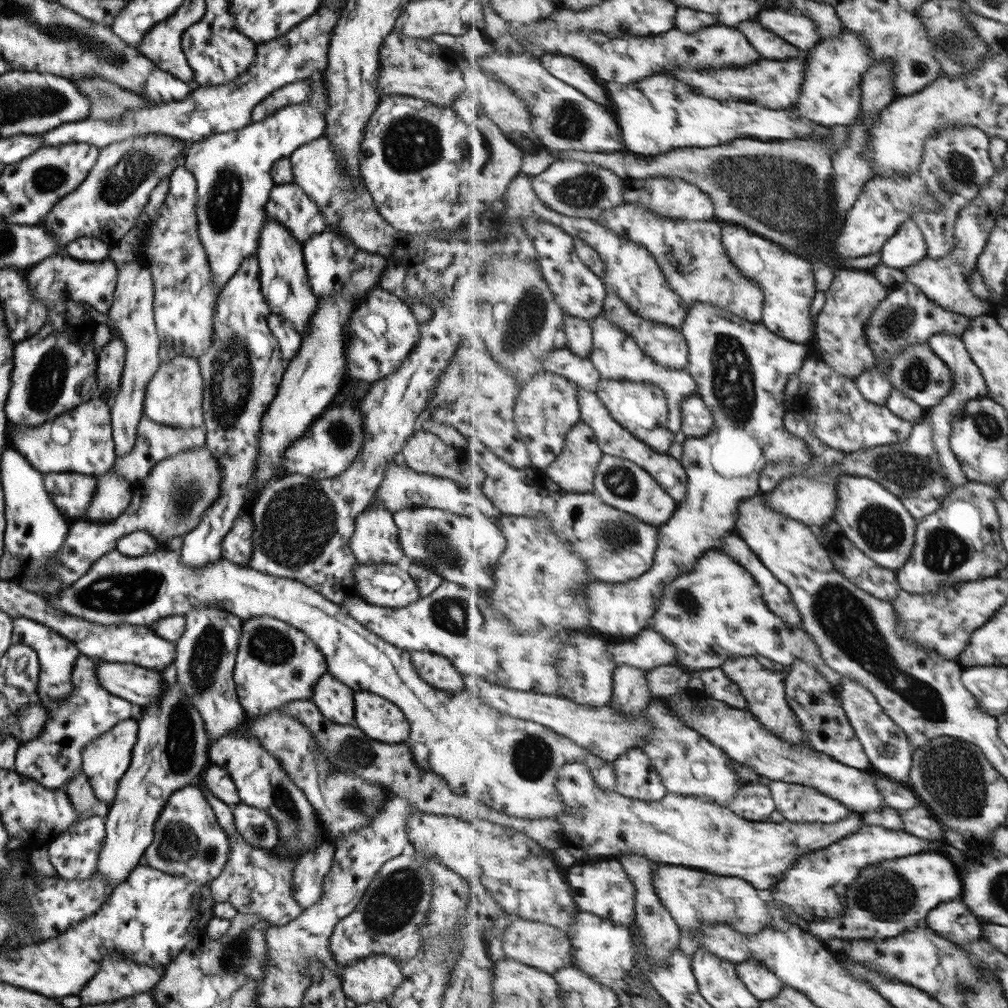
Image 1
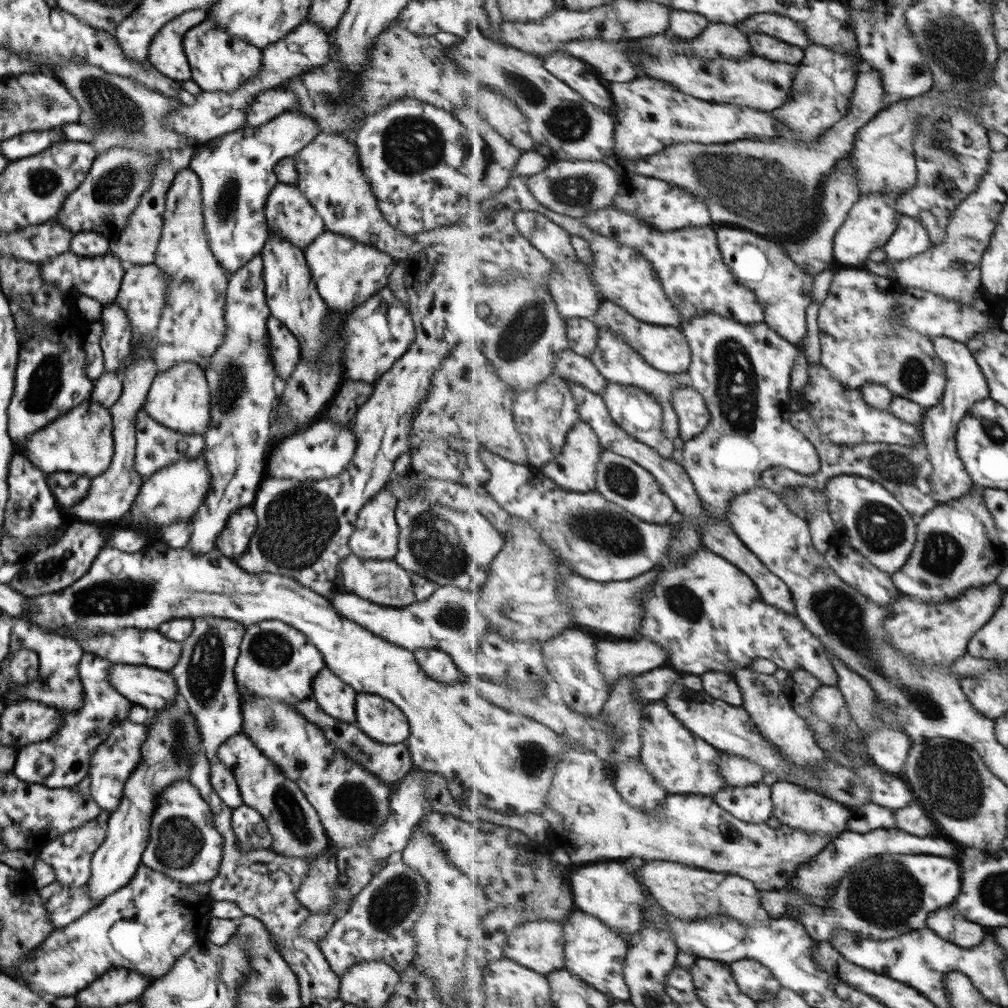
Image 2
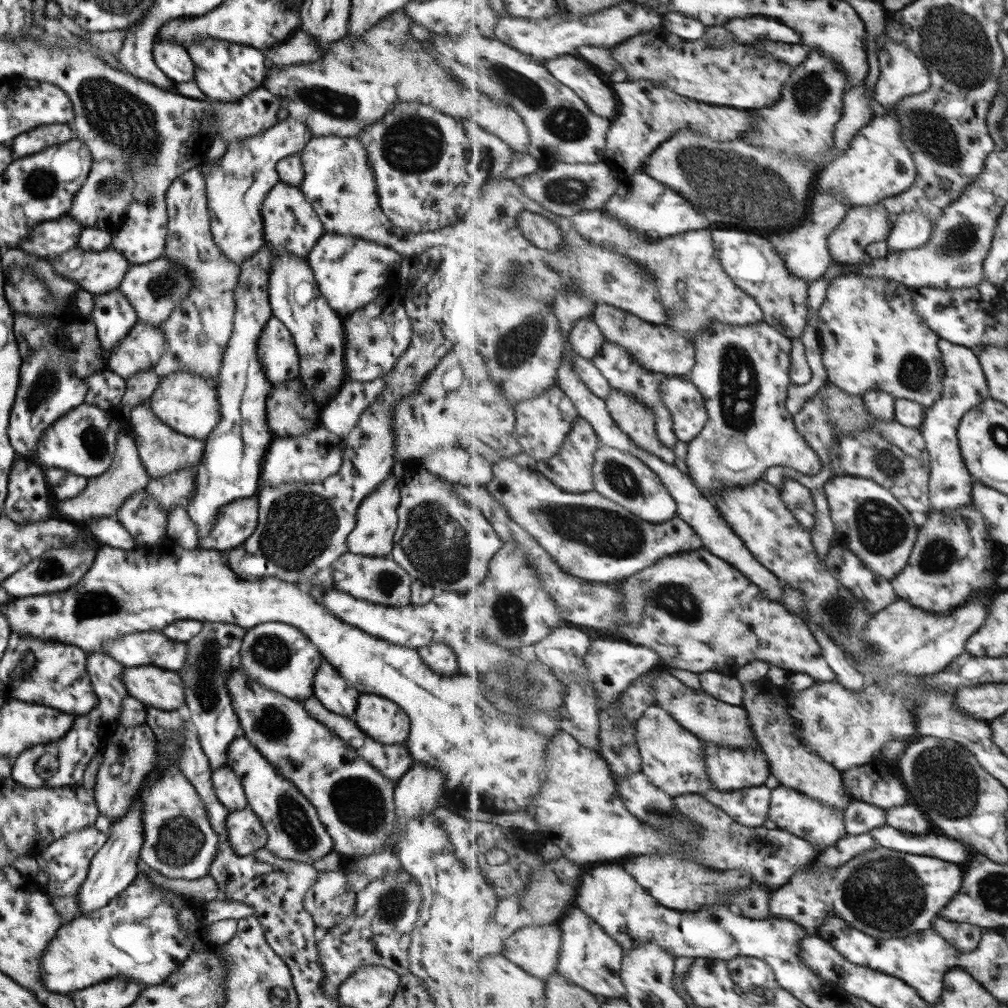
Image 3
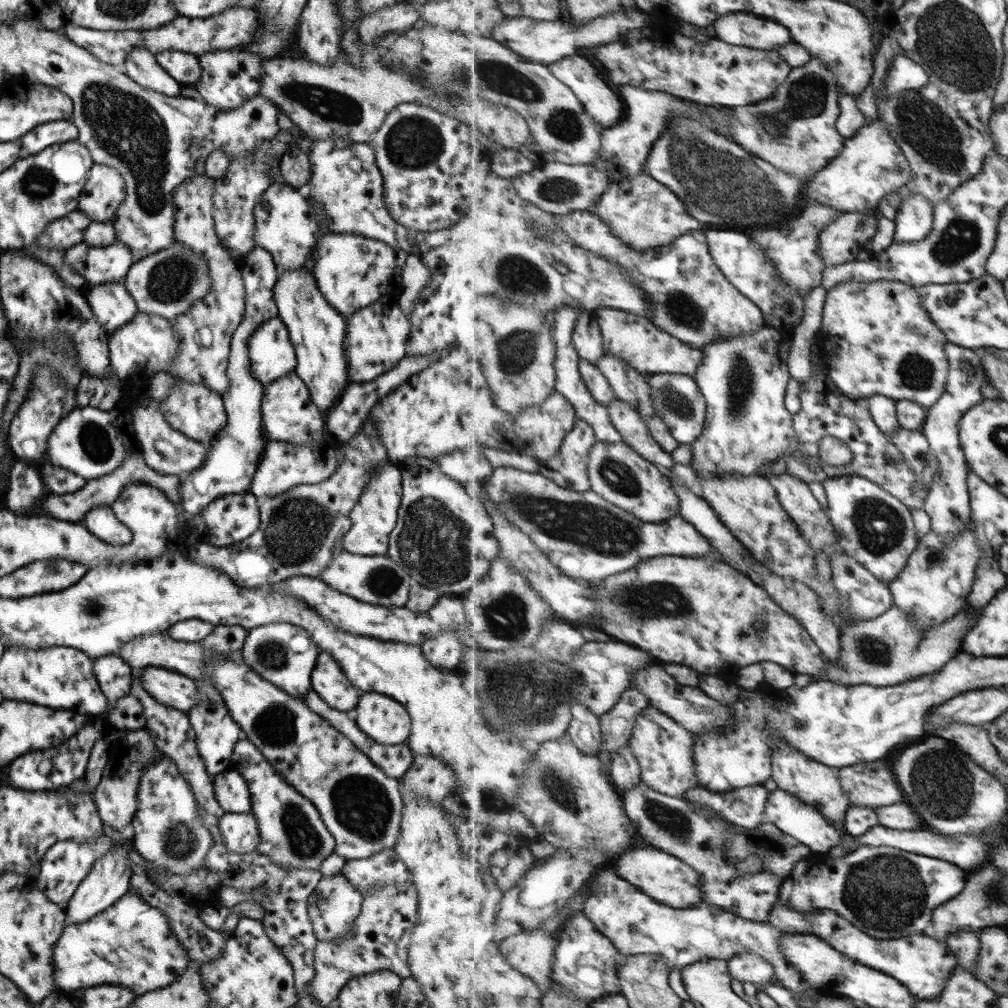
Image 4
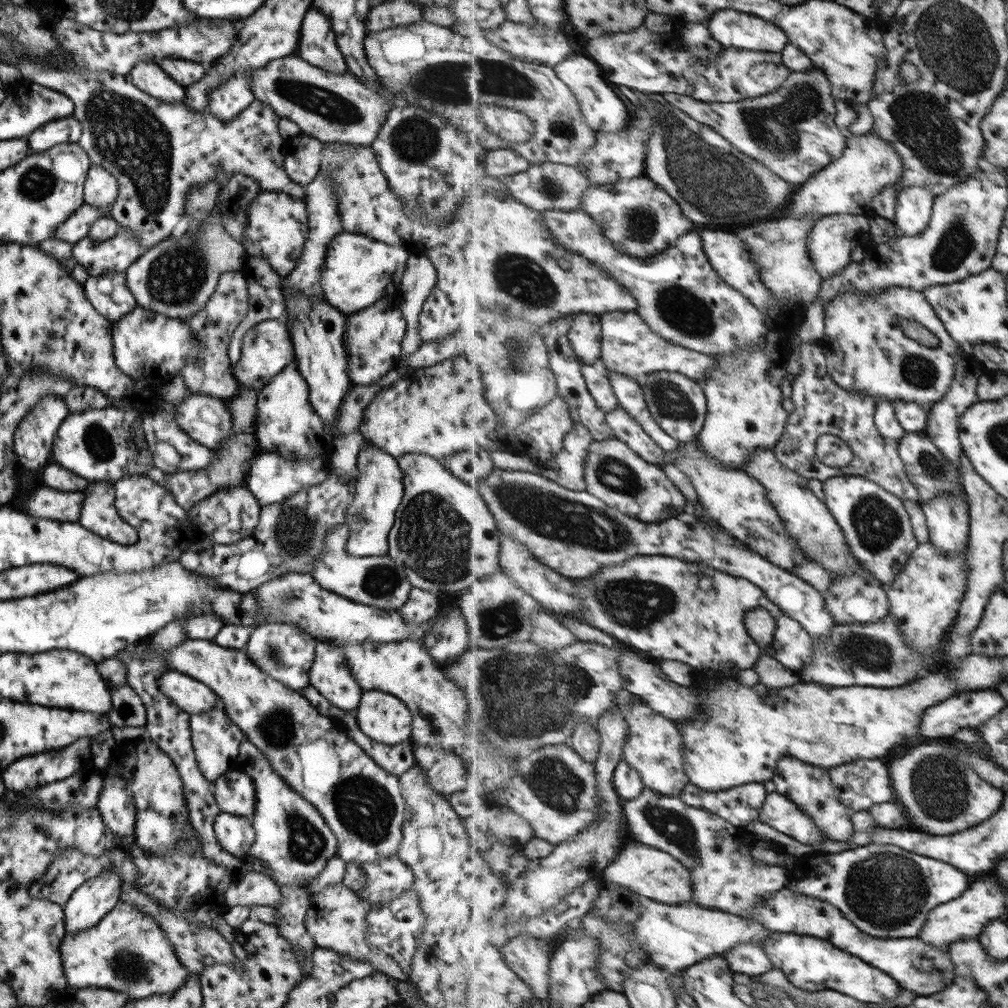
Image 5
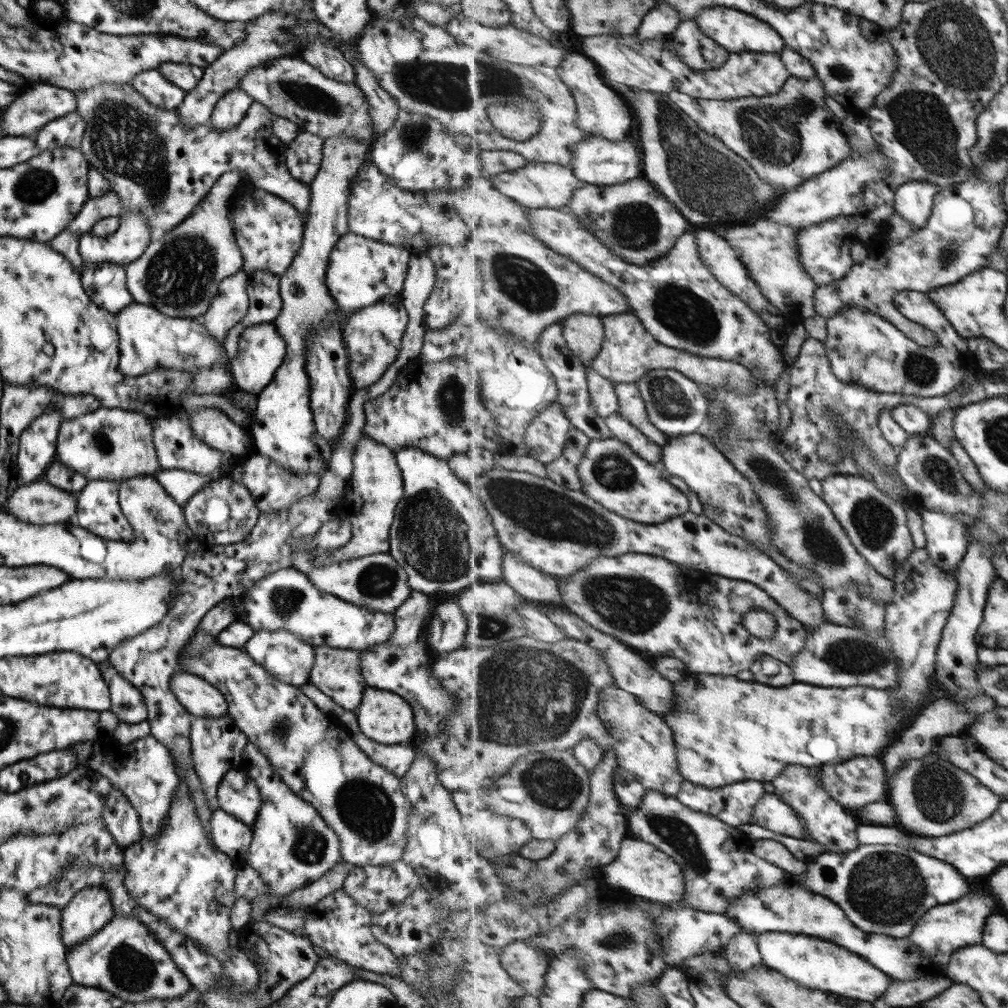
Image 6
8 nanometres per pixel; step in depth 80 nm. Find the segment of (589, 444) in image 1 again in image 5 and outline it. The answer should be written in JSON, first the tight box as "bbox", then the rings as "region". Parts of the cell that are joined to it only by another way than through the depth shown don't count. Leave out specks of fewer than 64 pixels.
{"bbox":[541,422,594,491],"region":[[[577,422],[574,429],[565,437],[563,450],[541,462],[542,475],[569,490],[587,491],[585,465],[594,440],[590,430]]]}

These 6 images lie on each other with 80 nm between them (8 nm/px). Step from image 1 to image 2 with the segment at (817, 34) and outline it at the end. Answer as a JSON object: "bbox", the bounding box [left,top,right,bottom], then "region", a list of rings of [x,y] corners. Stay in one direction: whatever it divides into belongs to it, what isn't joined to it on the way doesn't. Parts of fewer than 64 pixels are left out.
{"bbox":[736,14,813,49],"region":[[[757,14],[757,18],[738,22],[736,27],[745,30],[747,36],[753,30],[761,30],[761,34],[768,34],[804,49],[813,44],[812,39],[808,37],[808,31],[800,22],[779,14]]]}

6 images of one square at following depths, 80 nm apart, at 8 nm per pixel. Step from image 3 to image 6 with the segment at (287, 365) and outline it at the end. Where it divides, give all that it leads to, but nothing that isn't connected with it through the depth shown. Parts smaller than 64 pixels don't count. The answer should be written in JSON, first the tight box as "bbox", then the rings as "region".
{"bbox":[227,323,285,394],"region":[[[259,323],[241,332],[236,355],[227,361],[227,369],[236,388],[247,393],[258,394],[271,382],[284,356],[285,341],[277,333],[277,327],[273,327],[271,323]]]}

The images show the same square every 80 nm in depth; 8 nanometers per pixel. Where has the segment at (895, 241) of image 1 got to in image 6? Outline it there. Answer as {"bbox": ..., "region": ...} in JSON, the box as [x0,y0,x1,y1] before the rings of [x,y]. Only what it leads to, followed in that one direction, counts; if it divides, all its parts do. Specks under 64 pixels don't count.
{"bbox":[893,181,941,228],"region":[[[927,181],[907,182],[893,193],[894,209],[899,211],[906,221],[923,228],[932,215],[937,193],[941,189]]]}

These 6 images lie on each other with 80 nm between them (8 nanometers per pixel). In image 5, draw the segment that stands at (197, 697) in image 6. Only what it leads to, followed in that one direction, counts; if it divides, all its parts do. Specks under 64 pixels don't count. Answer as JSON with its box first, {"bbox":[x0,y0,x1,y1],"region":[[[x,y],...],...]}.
{"bbox":[158,671,223,715],"region":[[[177,671],[164,672],[158,678],[158,687],[175,706],[189,715],[208,712],[218,705],[223,708],[221,700],[208,686]]]}

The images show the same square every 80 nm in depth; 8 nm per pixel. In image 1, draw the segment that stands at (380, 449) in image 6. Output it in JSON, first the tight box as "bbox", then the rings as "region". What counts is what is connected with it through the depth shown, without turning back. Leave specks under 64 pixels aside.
{"bbox":[349,501,404,565],"region":[[[371,501],[356,517],[354,532],[349,538],[349,548],[359,564],[394,564],[403,565],[404,556],[399,545],[398,528],[388,511],[379,501]]]}

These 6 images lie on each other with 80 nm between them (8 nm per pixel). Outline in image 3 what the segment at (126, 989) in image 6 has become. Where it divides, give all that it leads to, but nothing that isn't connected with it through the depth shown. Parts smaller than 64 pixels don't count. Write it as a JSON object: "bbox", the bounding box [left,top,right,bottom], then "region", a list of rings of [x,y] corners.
{"bbox":[40,872,192,994],"region":[[[138,872],[131,884],[105,906],[63,922],[40,958],[40,979],[47,991],[65,994],[116,976],[134,980],[142,989],[161,984],[192,951],[186,929],[179,926],[176,910],[164,900],[163,893],[159,887],[153,887],[144,873]]]}

